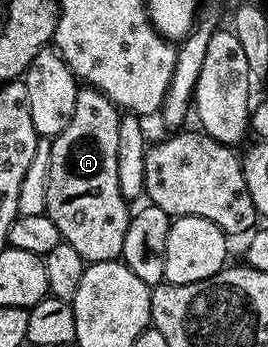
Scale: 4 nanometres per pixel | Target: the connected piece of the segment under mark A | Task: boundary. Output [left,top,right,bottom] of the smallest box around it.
[46,89,132,264]

